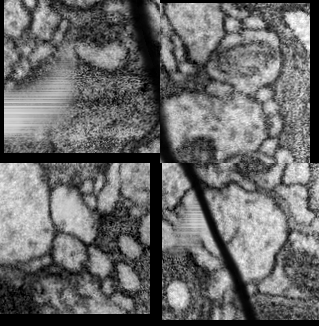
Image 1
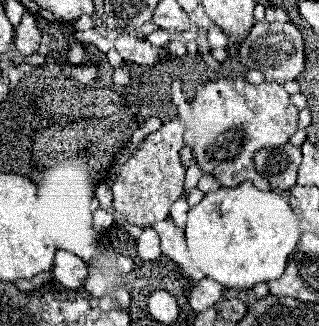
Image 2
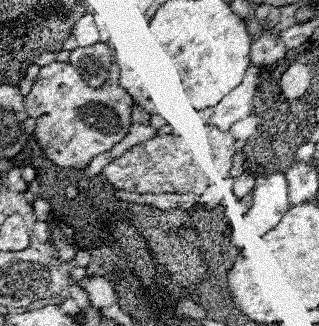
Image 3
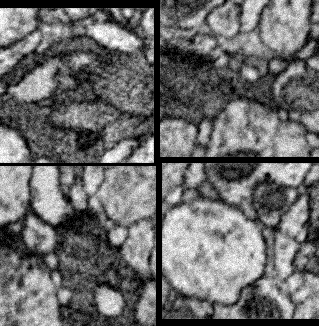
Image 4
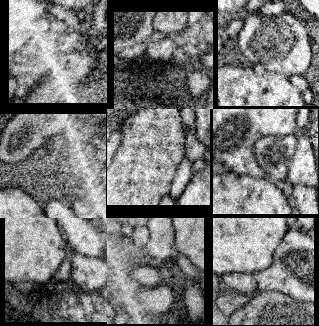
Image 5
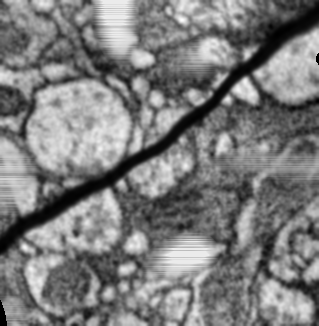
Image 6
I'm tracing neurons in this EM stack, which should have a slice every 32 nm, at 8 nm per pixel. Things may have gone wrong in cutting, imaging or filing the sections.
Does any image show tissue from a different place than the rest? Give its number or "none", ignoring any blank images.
none

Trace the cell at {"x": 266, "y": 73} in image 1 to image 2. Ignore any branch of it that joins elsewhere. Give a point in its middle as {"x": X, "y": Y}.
{"x": 277, "y": 49}

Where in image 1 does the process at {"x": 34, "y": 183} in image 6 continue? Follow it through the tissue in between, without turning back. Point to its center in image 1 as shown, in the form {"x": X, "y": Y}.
{"x": 297, "y": 172}

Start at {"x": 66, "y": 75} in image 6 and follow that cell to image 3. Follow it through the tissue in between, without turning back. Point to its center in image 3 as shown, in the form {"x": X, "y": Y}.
{"x": 241, "y": 7}

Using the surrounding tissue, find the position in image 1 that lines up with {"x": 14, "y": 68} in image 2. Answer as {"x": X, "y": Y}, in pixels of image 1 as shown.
{"x": 31, "y": 53}

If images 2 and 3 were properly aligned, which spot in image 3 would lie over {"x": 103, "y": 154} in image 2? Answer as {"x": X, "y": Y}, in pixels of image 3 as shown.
{"x": 176, "y": 218}

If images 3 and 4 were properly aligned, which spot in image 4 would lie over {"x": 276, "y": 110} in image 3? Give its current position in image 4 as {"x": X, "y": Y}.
{"x": 102, "y": 269}

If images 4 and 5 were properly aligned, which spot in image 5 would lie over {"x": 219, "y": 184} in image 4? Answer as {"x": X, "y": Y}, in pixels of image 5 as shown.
{"x": 219, "y": 158}

